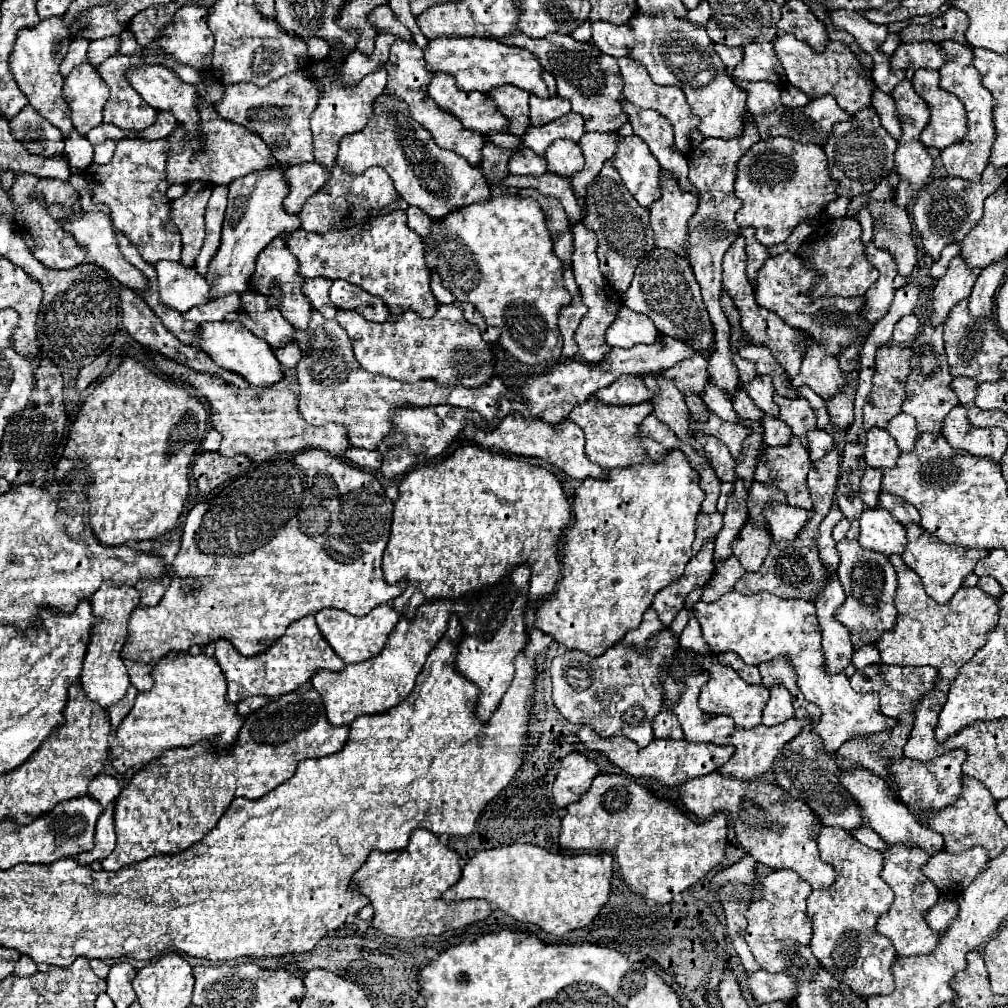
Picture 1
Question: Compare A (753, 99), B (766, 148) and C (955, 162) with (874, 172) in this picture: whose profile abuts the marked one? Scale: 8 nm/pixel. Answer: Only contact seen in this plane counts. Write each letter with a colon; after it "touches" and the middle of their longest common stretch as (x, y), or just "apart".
A: touches (832, 129)
B: touches (828, 171)
C: apart

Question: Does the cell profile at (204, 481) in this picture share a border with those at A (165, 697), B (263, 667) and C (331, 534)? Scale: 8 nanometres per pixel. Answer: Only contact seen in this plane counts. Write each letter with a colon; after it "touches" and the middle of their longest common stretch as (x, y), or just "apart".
A: apart
B: apart
C: touches (238, 475)

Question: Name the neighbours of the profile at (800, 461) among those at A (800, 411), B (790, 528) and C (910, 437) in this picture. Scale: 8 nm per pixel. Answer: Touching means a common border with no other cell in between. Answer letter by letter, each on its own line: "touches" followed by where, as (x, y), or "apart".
A: touches (799, 440)
B: touches (797, 506)
C: apart

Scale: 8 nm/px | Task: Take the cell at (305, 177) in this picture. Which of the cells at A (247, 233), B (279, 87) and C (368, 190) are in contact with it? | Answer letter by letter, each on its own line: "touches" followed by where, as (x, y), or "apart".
A: touches (286, 194)
B: touches (300, 163)
C: touches (312, 195)

